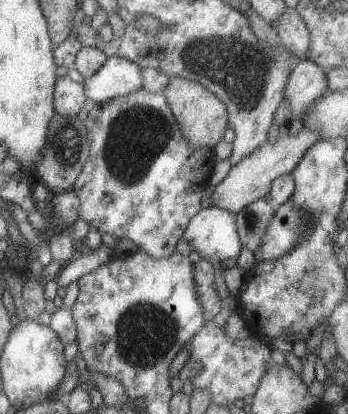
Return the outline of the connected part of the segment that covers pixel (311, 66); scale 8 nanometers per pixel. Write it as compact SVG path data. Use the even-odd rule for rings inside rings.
M308 59L299 60L291 70L284 99L288 99L294 114L302 121L305 112L329 88L326 68Z

